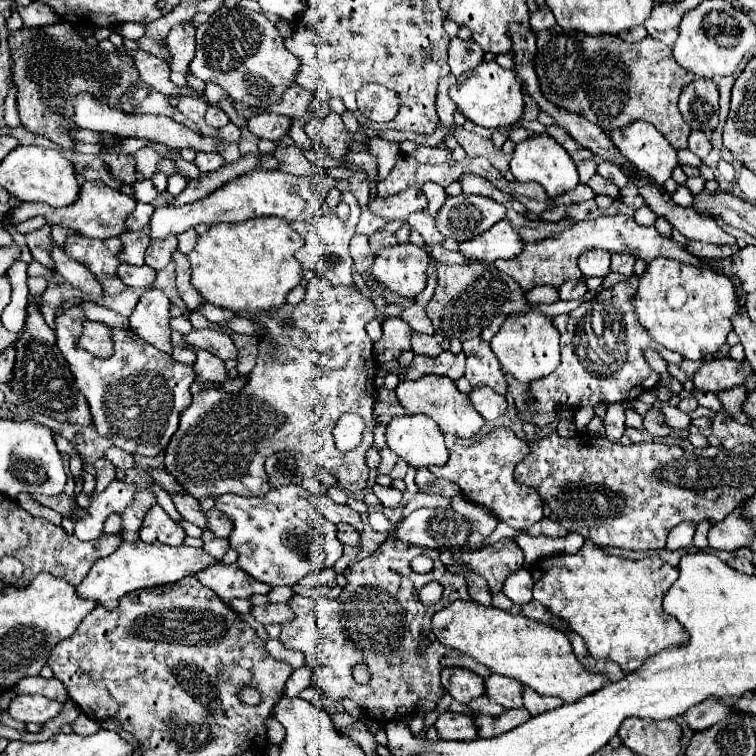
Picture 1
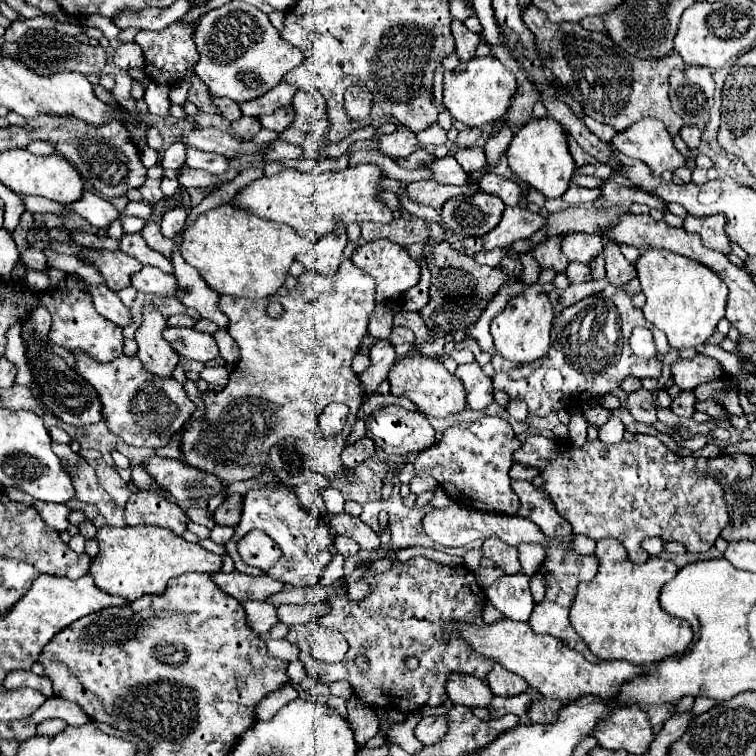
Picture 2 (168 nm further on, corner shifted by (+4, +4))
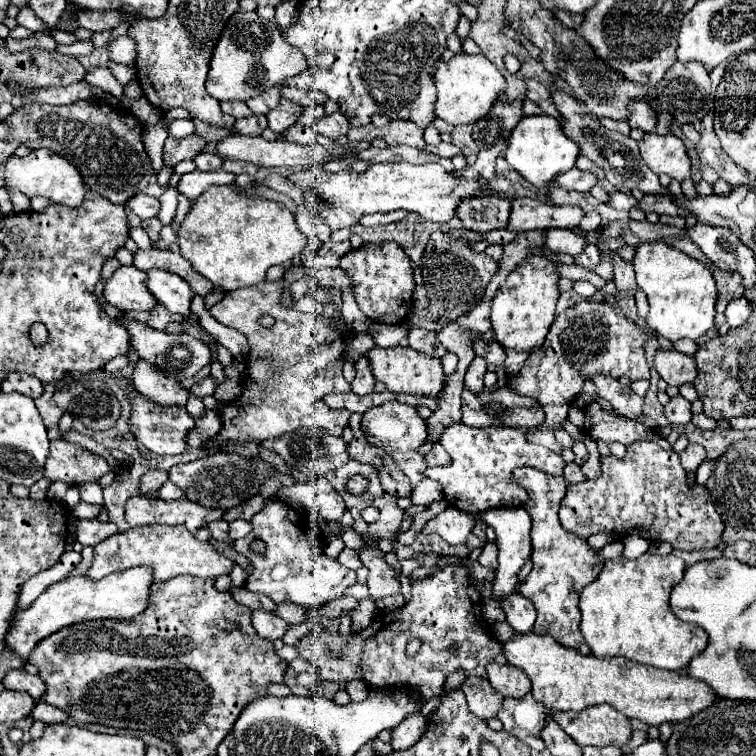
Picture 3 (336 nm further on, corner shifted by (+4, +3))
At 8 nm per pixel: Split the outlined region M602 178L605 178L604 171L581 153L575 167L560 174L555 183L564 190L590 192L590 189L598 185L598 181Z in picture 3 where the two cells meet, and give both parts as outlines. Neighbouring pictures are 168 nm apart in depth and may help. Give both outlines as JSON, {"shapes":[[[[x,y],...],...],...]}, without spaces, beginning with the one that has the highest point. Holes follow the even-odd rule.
{"shapes":[[[[582,153],[579,154],[575,168],[580,169],[583,172],[591,172],[591,174],[597,177],[597,180],[602,180],[605,178],[604,171],[599,168],[592,160],[588,159],[587,156],[583,156]]],[[[572,168],[556,178],[555,183],[568,191],[590,192],[590,189],[598,185],[597,177],[591,172],[583,172],[580,169]]]]}

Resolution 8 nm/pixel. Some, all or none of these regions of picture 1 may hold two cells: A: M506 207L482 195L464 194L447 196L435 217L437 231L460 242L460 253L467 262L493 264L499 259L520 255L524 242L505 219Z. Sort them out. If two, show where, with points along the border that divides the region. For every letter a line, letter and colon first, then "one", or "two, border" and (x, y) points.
A: two, border (504, 218), (501, 218), (475, 237), (460, 242)

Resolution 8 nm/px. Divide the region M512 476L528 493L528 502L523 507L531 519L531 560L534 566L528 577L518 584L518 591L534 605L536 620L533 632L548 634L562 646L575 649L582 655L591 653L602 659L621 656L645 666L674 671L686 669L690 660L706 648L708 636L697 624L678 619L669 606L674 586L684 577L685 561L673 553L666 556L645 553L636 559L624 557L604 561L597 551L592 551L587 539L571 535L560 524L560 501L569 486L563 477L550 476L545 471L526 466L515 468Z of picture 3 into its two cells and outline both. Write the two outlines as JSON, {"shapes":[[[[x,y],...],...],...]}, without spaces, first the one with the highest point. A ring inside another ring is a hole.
{"shapes":[[[[526,466],[515,468],[512,476],[528,493],[528,502],[523,507],[531,519],[531,560],[534,566],[528,577],[518,584],[518,591],[534,605],[536,620],[533,632],[548,634],[562,646],[575,649],[582,655],[590,655],[591,650],[580,632],[578,601],[582,589],[596,580],[603,570],[604,558],[597,551],[592,551],[587,539],[571,535],[560,524],[560,501],[569,486],[563,477],[550,476],[545,471]]],[[[673,553],[605,561],[599,576],[582,589],[578,601],[580,632],[591,654],[602,659],[621,656],[665,670],[686,669],[690,660],[706,648],[708,636],[697,624],[678,619],[669,606],[674,586],[684,577],[684,562]]]]}

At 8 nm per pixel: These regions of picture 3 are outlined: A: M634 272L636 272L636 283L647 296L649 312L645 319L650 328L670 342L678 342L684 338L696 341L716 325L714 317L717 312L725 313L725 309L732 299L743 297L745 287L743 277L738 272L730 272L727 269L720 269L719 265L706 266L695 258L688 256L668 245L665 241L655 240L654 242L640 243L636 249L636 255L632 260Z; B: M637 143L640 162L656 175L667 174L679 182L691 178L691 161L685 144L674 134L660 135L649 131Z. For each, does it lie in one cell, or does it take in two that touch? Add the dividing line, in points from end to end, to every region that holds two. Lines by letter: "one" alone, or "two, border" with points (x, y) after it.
A: two, border (710, 266), (710, 271), (717, 288), (715, 305), (718, 311)
B: one

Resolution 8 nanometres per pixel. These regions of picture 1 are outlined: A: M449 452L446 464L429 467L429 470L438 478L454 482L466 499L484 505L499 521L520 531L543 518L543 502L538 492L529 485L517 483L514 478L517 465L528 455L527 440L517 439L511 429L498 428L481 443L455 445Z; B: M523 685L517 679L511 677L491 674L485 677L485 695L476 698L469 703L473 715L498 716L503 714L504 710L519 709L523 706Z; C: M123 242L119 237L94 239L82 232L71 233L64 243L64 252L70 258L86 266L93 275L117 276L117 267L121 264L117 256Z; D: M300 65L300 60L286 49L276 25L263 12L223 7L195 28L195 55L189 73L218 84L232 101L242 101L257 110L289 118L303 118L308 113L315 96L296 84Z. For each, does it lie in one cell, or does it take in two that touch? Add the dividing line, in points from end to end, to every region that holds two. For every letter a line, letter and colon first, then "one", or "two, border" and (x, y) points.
A: one
B: two, border (484, 695), (494, 702), (504, 709)
C: one
D: two, border (295, 84), (292, 84), (283, 93), (278, 102), (272, 104), (266, 110)

